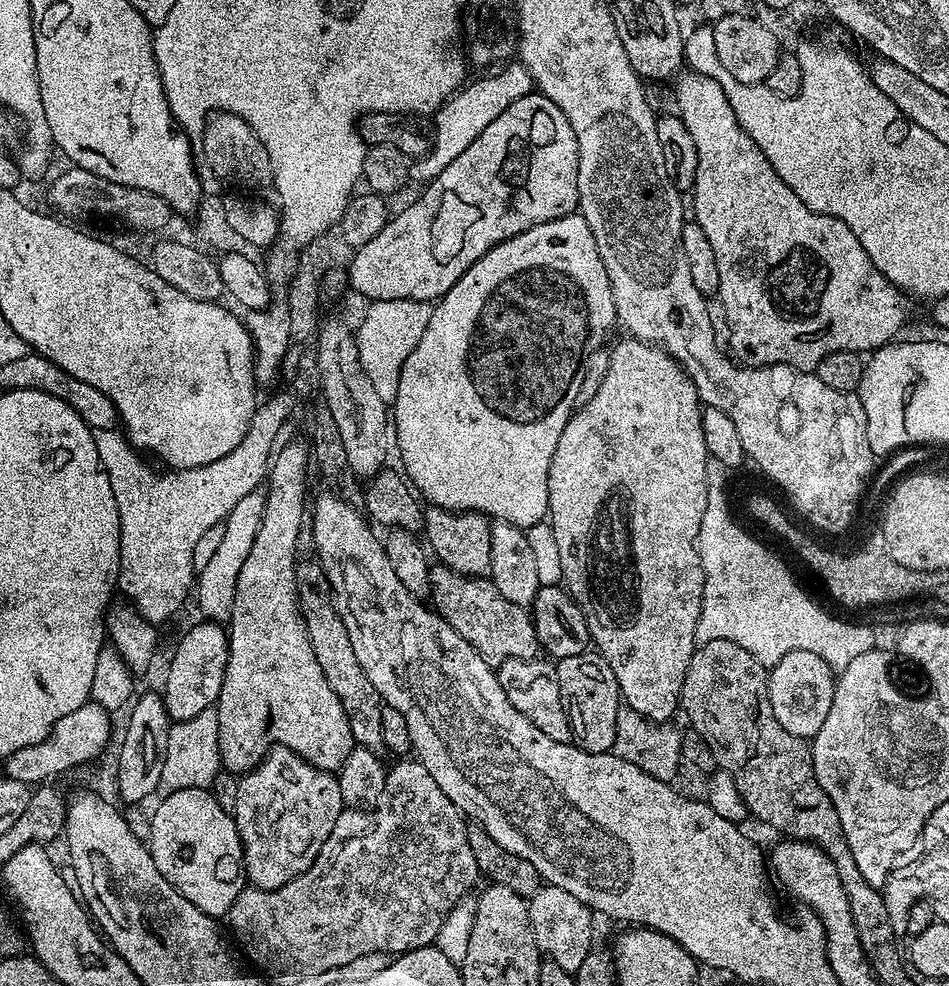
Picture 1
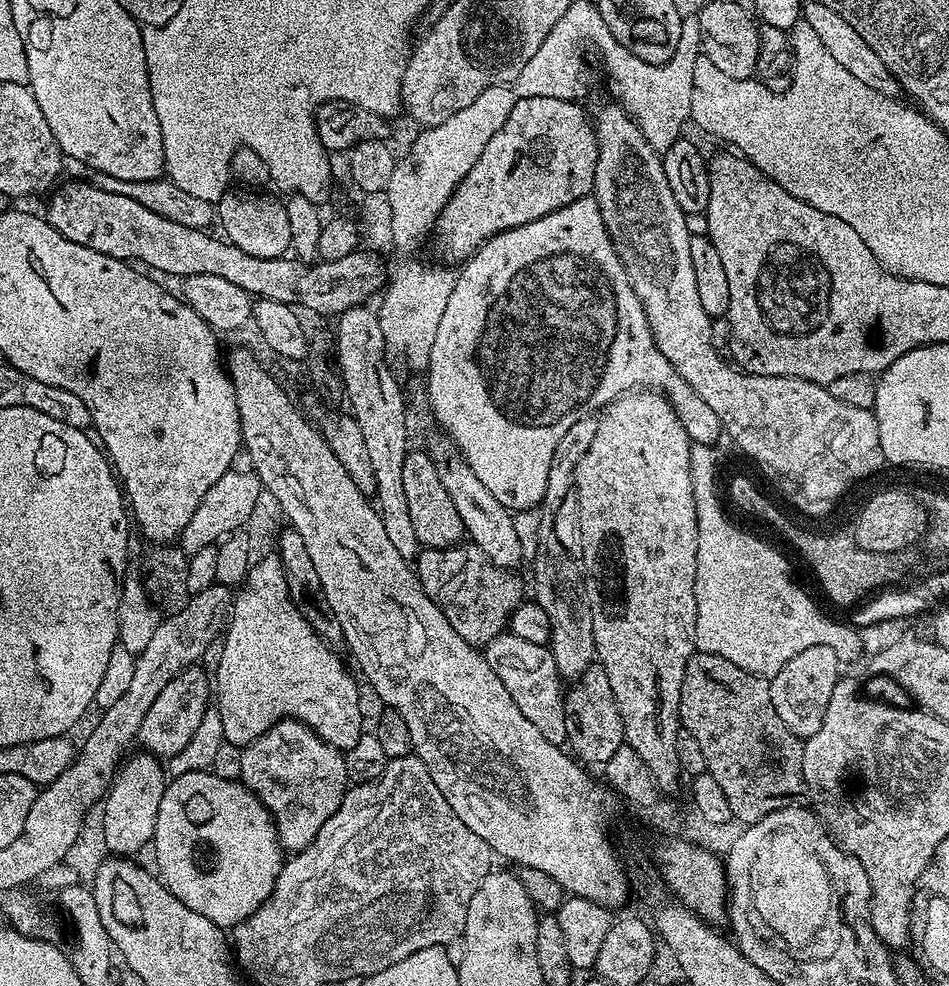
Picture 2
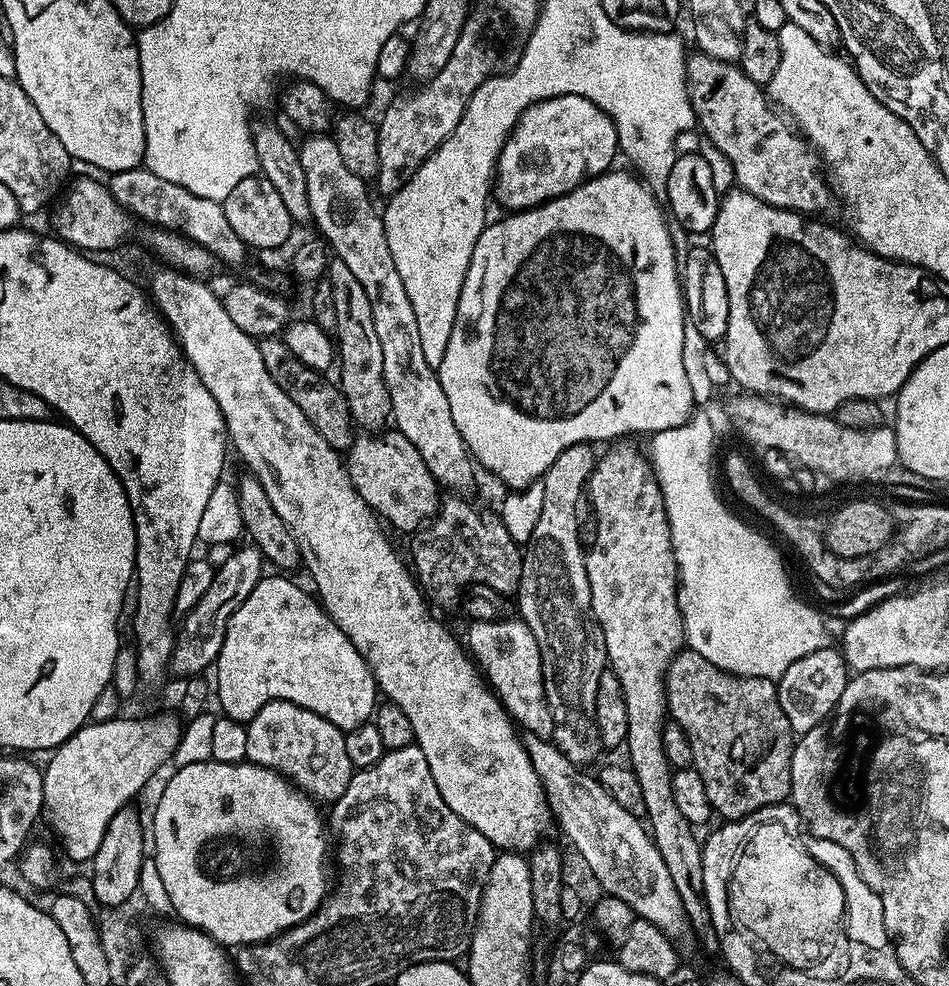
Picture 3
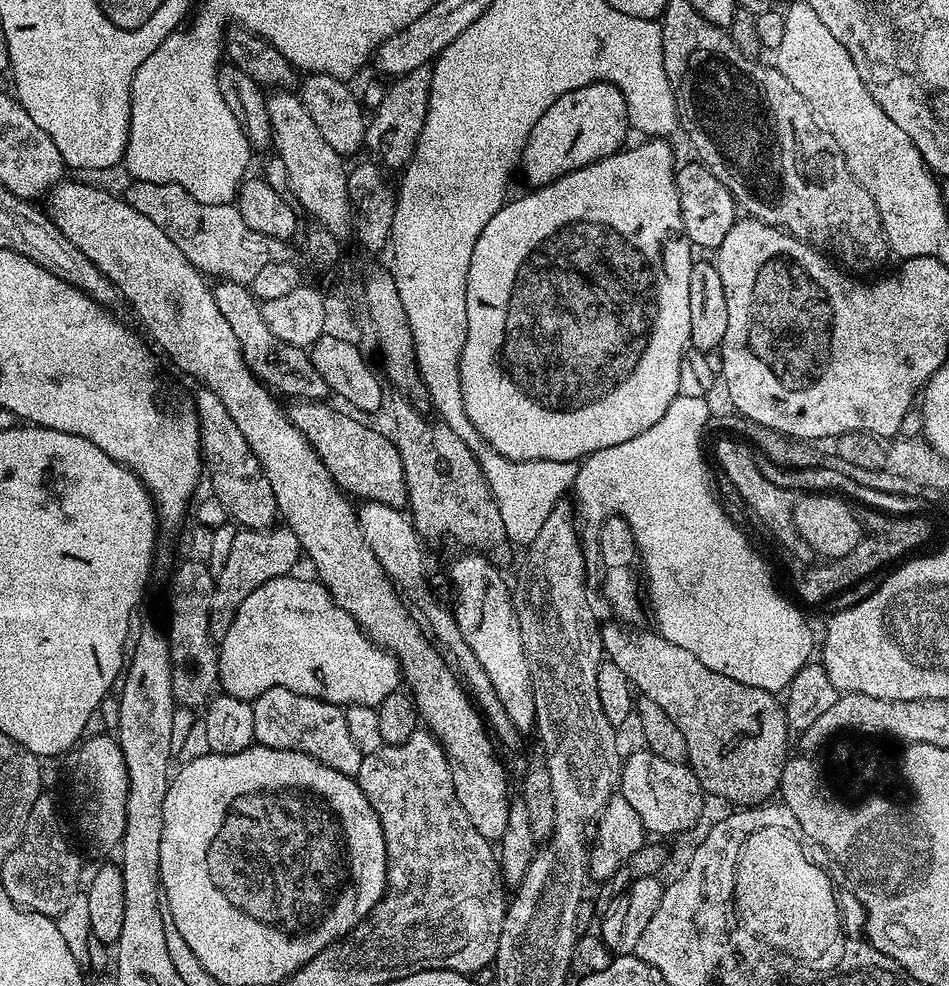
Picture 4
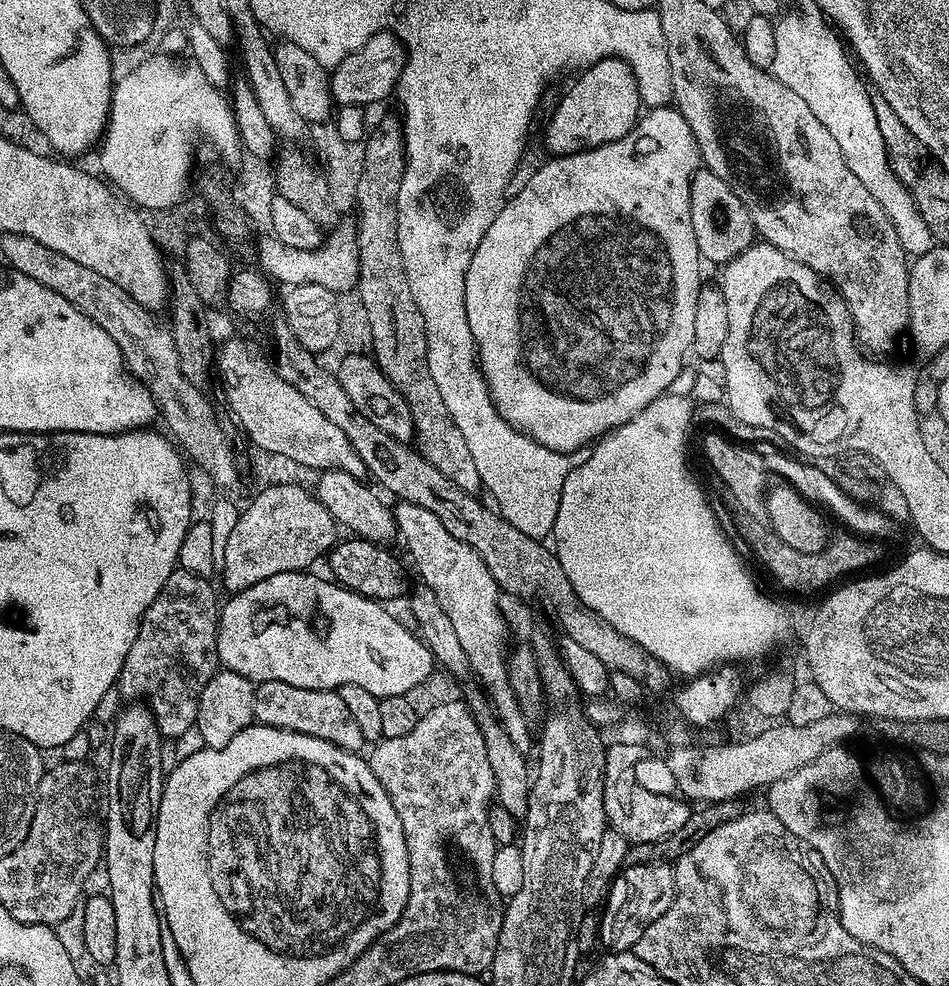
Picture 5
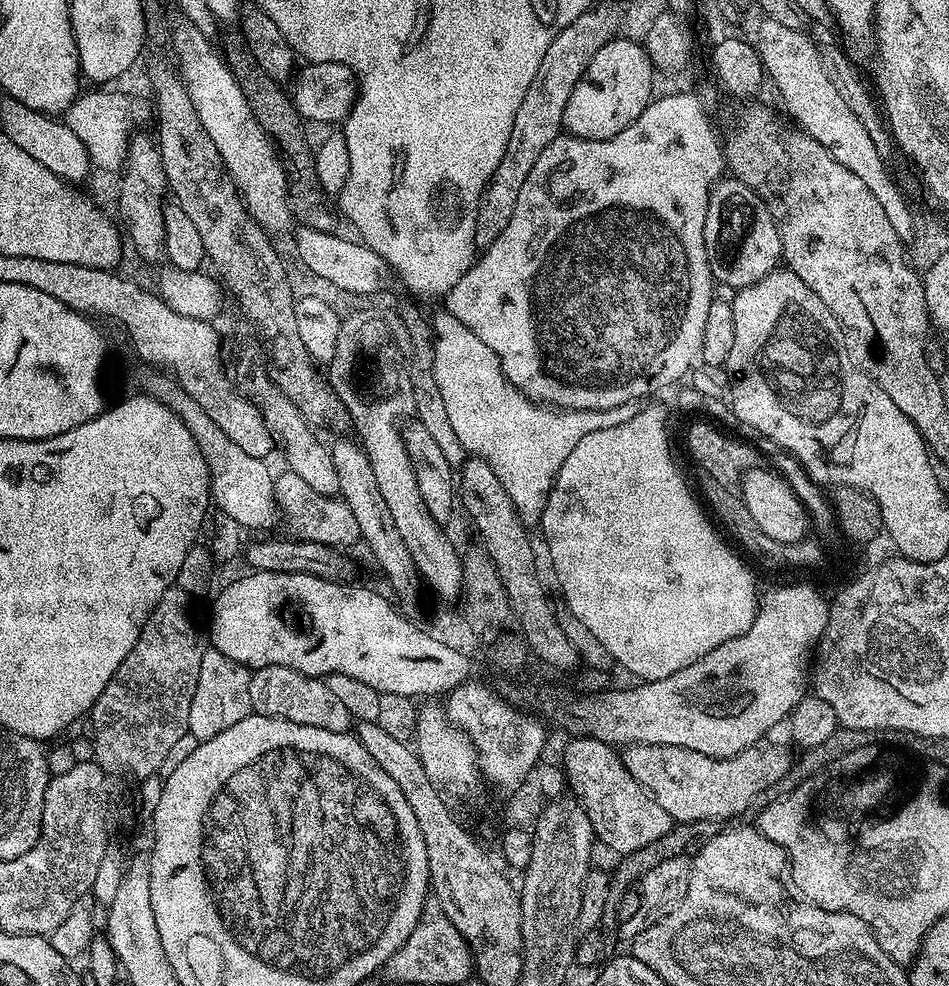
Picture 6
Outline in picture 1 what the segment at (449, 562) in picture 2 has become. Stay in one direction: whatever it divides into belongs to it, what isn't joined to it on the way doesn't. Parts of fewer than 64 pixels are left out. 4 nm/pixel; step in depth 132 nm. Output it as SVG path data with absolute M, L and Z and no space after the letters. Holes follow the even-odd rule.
M439 562L429 567L428 573L432 591L431 607L435 608L446 622L450 622L450 626L454 626L454 630L458 630L458 634L462 634L462 638L466 638L466 642L474 646L474 650L478 650L492 662L510 658L530 660L537 655L536 631L529 609L498 594L491 579L463 576Z

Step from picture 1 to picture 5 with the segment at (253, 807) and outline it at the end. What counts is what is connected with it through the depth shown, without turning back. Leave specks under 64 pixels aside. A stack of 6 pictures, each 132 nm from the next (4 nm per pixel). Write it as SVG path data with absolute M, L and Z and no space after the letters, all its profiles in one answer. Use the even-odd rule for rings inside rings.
M262 682L256 684L254 714L261 724L285 728L298 734L310 734L310 738L322 738L322 742L334 742L347 752L363 753L366 742L362 730L354 722L346 702L342 702L339 691L302 690L302 686L290 686L286 682Z

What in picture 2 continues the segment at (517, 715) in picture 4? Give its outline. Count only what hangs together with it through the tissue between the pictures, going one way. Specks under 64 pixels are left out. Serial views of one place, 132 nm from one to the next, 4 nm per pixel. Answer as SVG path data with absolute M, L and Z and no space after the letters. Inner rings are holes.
M510 634L495 636L483 649L486 662L498 678L502 678L502 686L510 690L510 698L514 698L518 710L542 733L542 738L551 744L563 745L567 741L566 718L564 717L564 692L560 683L562 677L556 669L551 647L534 642L525 642L523 638L514 638Z

